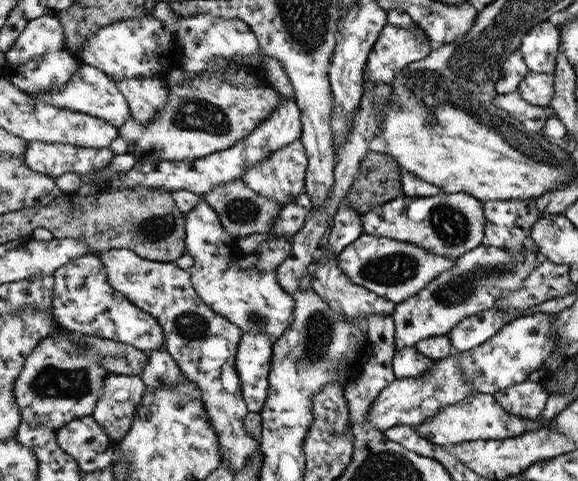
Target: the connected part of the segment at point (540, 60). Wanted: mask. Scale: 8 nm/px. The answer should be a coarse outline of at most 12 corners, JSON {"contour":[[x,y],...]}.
{"contour":[[548,20],[529,28],[522,56],[529,71],[554,74],[561,31]]}

